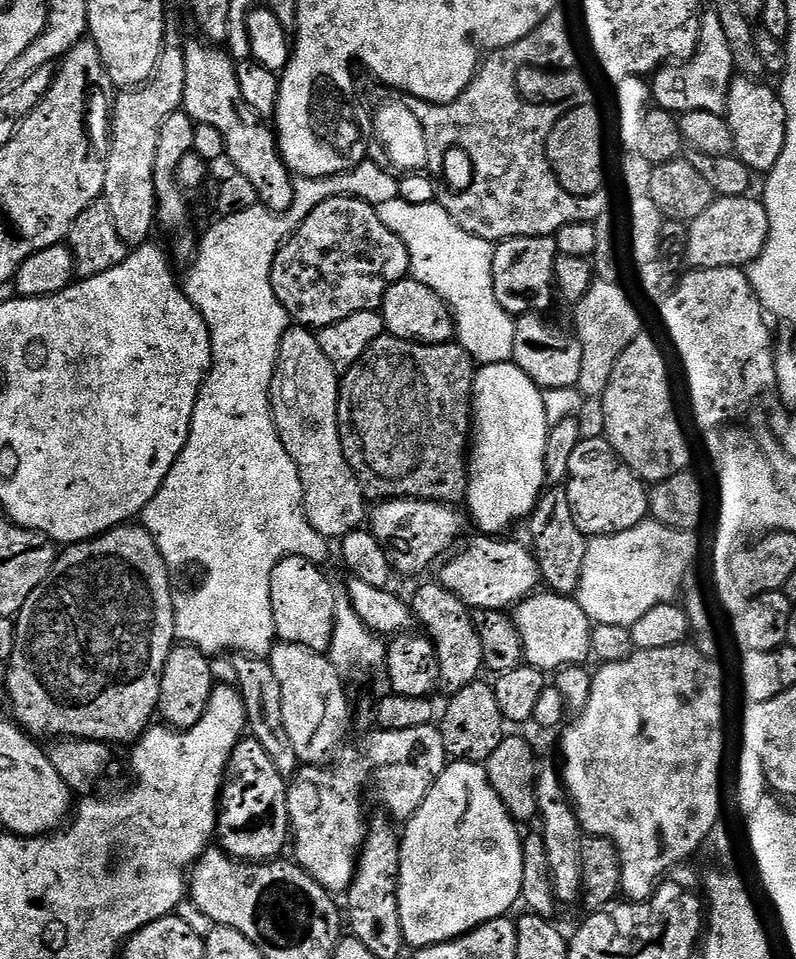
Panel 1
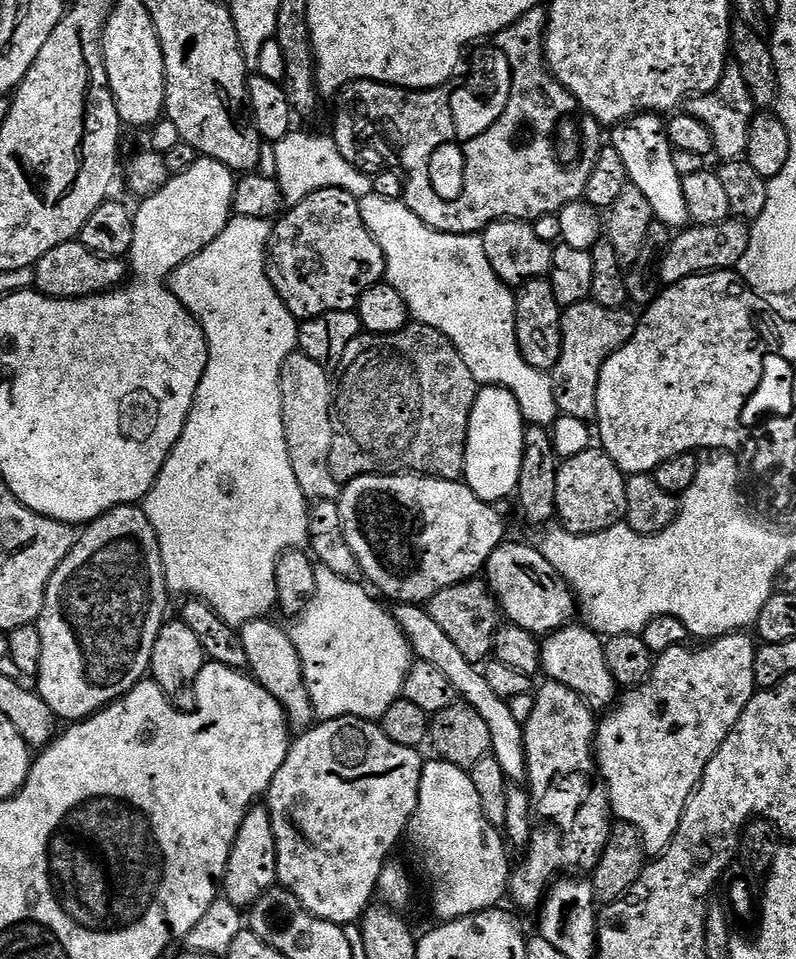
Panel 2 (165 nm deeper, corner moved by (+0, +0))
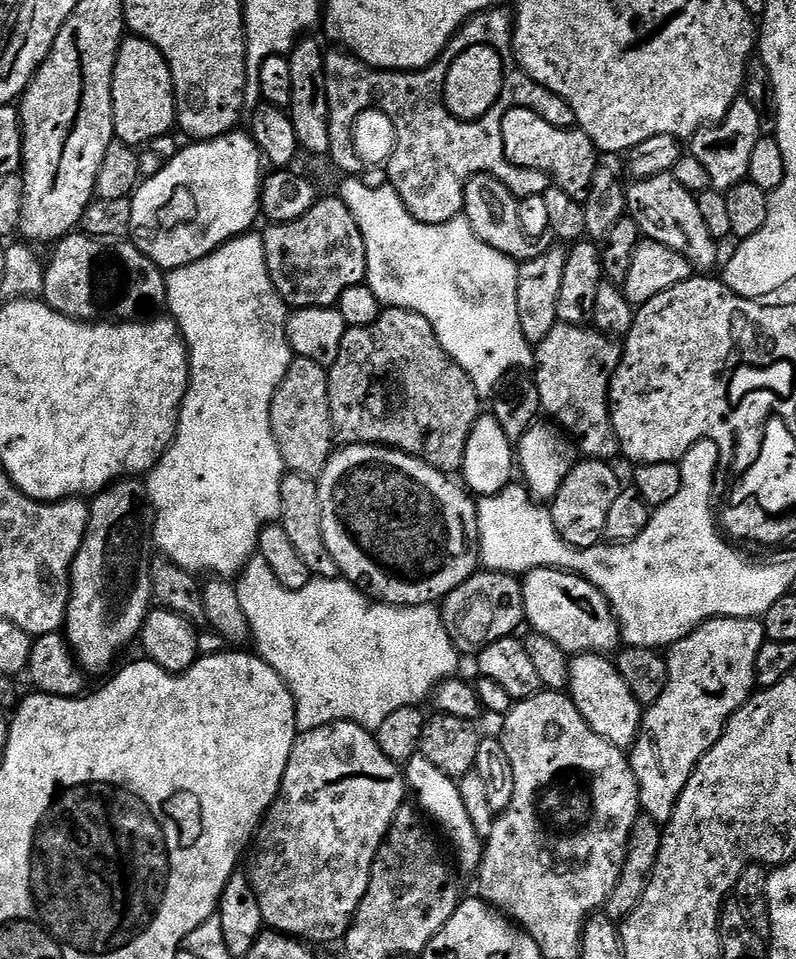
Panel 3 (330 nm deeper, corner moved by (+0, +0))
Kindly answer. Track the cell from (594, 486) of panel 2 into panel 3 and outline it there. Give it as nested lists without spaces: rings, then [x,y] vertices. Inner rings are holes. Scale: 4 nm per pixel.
[[[581,459],[566,474],[558,494],[550,502],[554,526],[570,546],[595,548],[604,540],[606,518],[622,490],[622,484],[612,466],[606,460]]]

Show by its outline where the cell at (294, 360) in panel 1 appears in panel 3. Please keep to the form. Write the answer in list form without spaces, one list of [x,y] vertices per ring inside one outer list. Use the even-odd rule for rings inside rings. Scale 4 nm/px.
[[[310,358],[293,359],[272,399],[270,418],[285,469],[303,476],[319,477],[334,451],[328,369],[318,366],[318,362],[310,362]]]

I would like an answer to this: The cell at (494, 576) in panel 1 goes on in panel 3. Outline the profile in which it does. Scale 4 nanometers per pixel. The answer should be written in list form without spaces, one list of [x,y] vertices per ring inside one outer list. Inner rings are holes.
[[[535,568],[529,572],[523,573],[522,583],[524,586],[524,618],[527,627],[533,632],[542,634],[546,638],[550,638],[553,642],[558,642],[558,646],[562,646],[562,650],[569,654],[579,654],[582,652],[598,652],[601,654],[611,653],[611,648],[615,649],[621,643],[620,624],[616,620],[616,614],[613,612],[608,600],[599,592],[589,580],[583,576],[577,576],[575,572],[566,572],[562,568]]]

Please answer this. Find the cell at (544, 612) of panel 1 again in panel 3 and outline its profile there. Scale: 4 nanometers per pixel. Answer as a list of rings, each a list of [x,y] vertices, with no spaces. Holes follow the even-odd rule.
[[[582,652],[571,657],[568,666],[567,695],[572,697],[574,706],[586,718],[590,730],[615,748],[631,749],[640,734],[640,721],[642,719],[642,705],[634,694],[630,694],[630,686],[622,678],[615,663],[607,655],[598,652]]]

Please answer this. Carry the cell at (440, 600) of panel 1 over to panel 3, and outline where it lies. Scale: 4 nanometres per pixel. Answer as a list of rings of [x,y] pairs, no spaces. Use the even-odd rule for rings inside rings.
[[[478,570],[462,582],[442,601],[444,629],[450,634],[456,651],[461,654],[479,654],[491,643],[506,639],[525,623],[524,586],[515,575],[507,572]]]

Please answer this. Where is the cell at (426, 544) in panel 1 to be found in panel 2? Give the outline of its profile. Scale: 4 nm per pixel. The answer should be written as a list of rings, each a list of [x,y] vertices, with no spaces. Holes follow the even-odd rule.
[[[379,472],[359,476],[343,485],[338,503],[344,537],[350,550],[354,550],[354,558],[358,558],[363,579],[381,597],[389,596],[392,602],[424,604],[434,598],[438,590],[446,590],[446,586],[479,577],[485,571],[490,554],[506,540],[501,509],[478,498],[478,494],[460,480]]]

